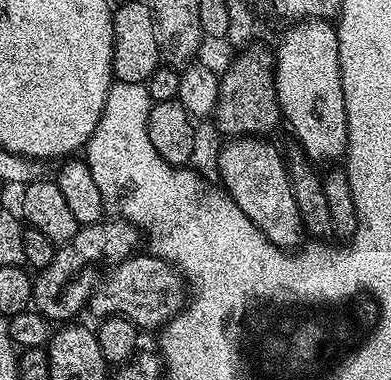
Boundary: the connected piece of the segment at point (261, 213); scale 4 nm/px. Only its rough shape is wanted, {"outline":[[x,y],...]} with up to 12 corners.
{"outline":[[260,137],[226,140],[220,184],[293,251],[301,212],[283,153]]}

